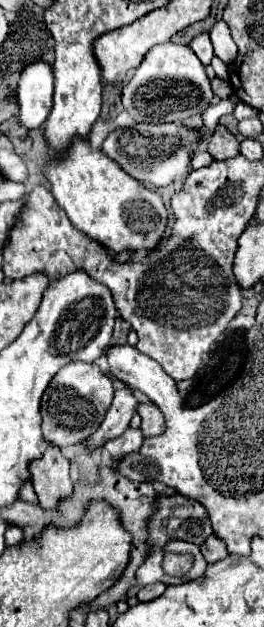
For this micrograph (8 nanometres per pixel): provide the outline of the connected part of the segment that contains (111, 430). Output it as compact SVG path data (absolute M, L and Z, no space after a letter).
M128 386L118 388L104 422L88 438L88 446L100 446L100 444L104 444L110 438L120 436L128 428L132 416L136 414L136 406L140 406L140 402L134 398L132 388L128 388Z

